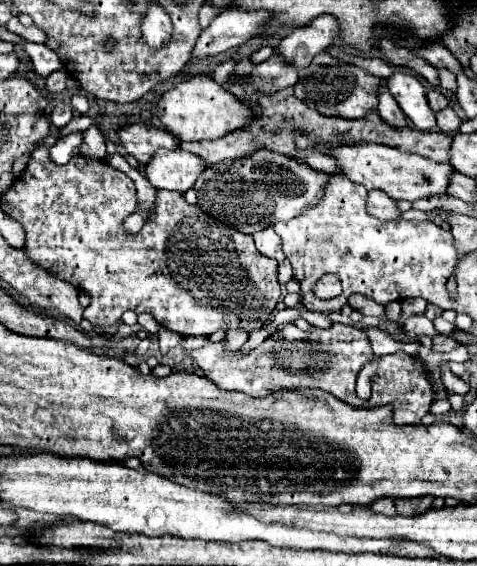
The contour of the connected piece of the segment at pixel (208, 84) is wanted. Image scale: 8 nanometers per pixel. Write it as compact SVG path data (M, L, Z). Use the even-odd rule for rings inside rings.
M209 76L189 78L185 82L177 84L173 90L165 92L163 98L159 100L159 120L173 136L187 140L187 142L221 138L225 134L245 128L253 118L255 118L255 114L247 104L243 104L237 96L223 90Z

